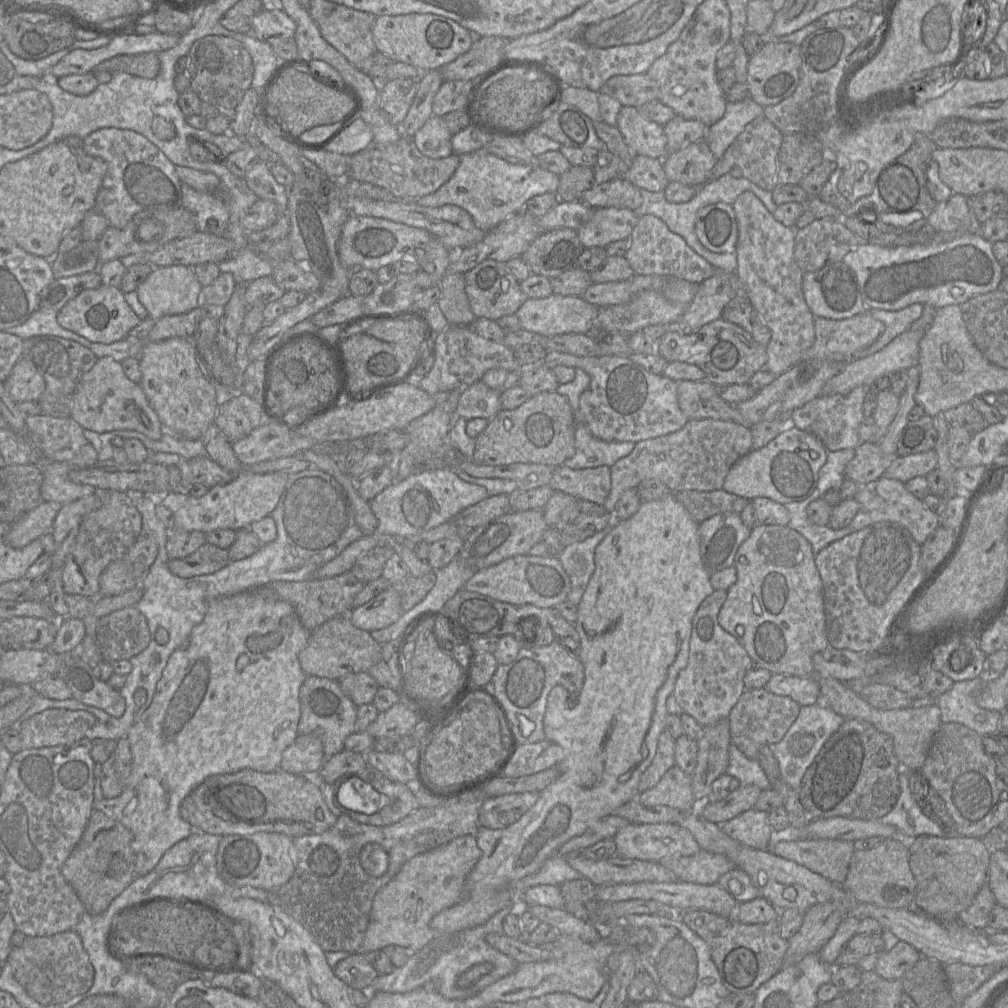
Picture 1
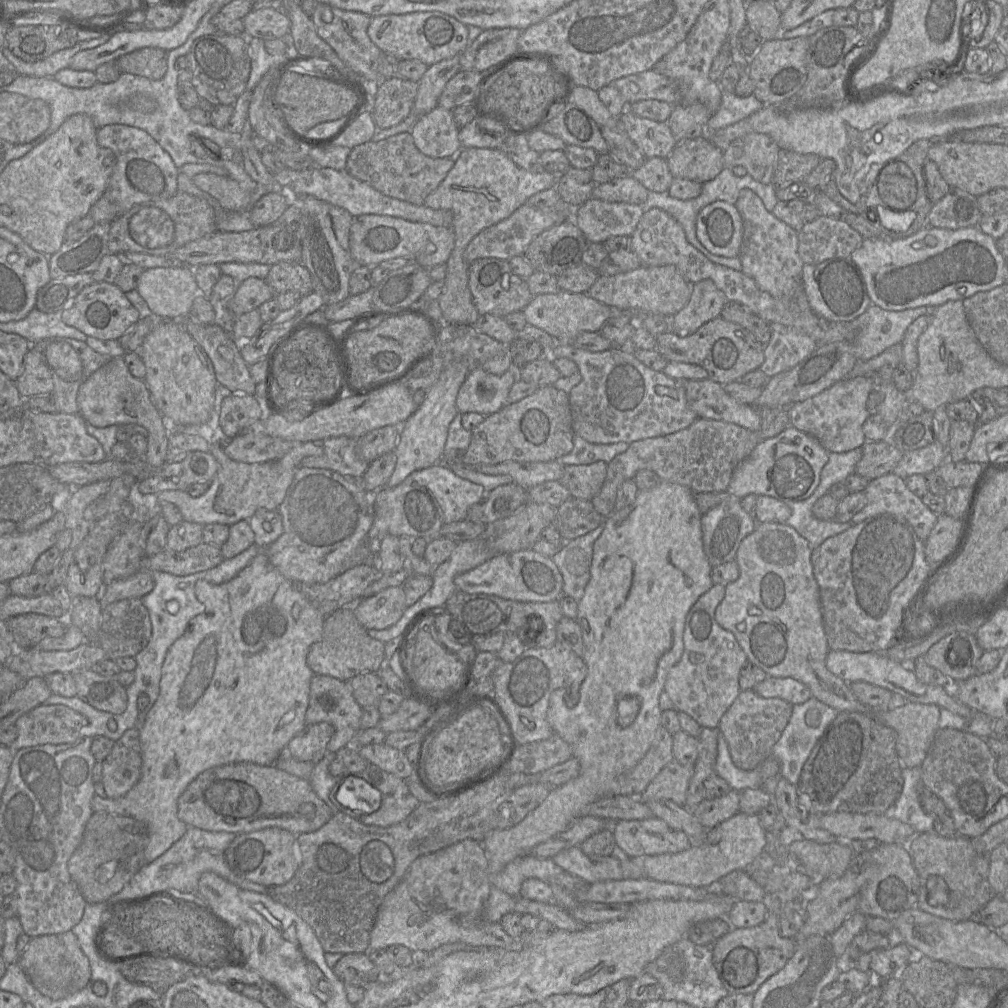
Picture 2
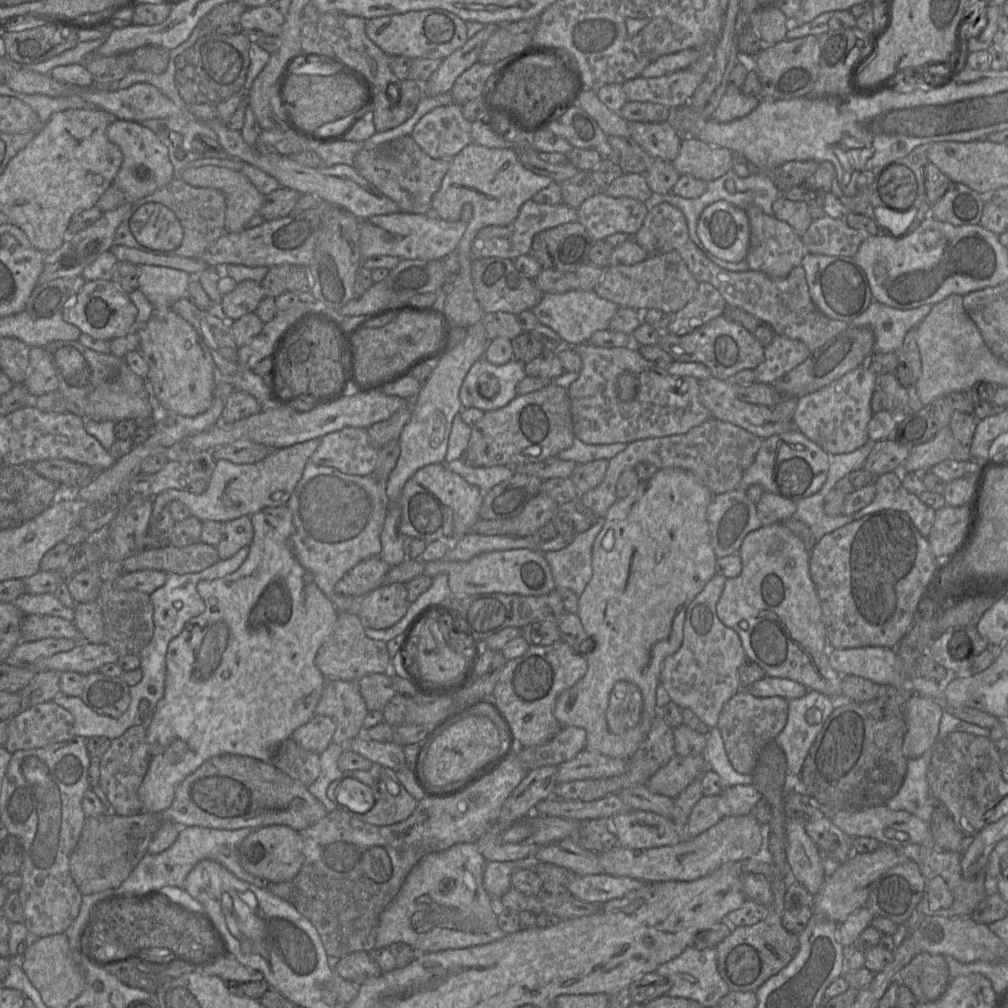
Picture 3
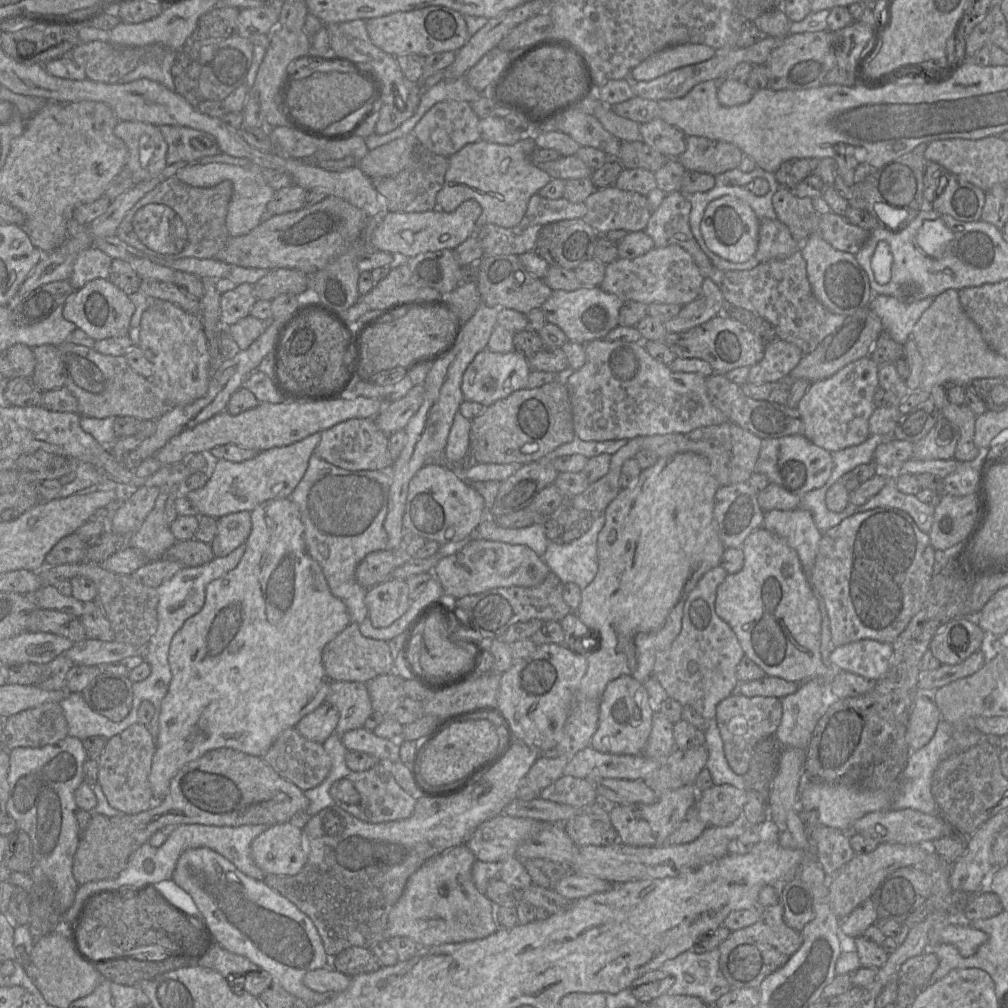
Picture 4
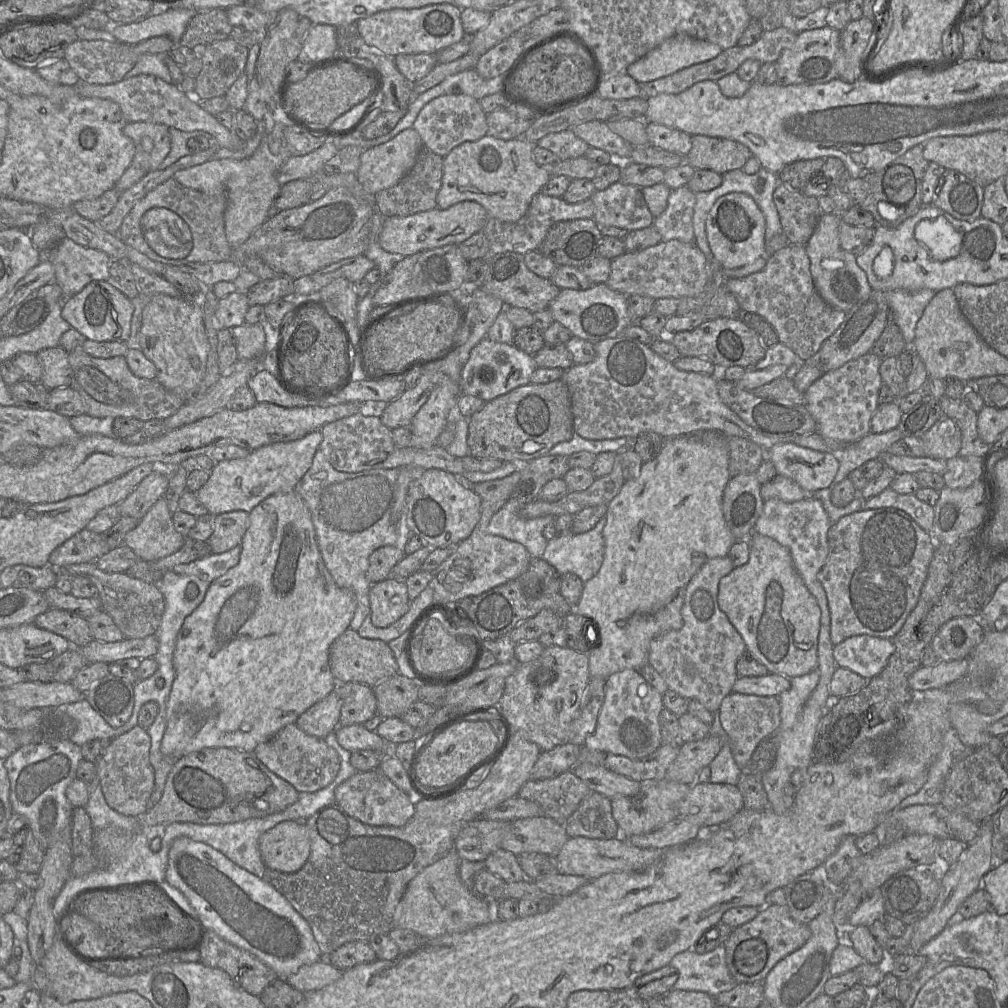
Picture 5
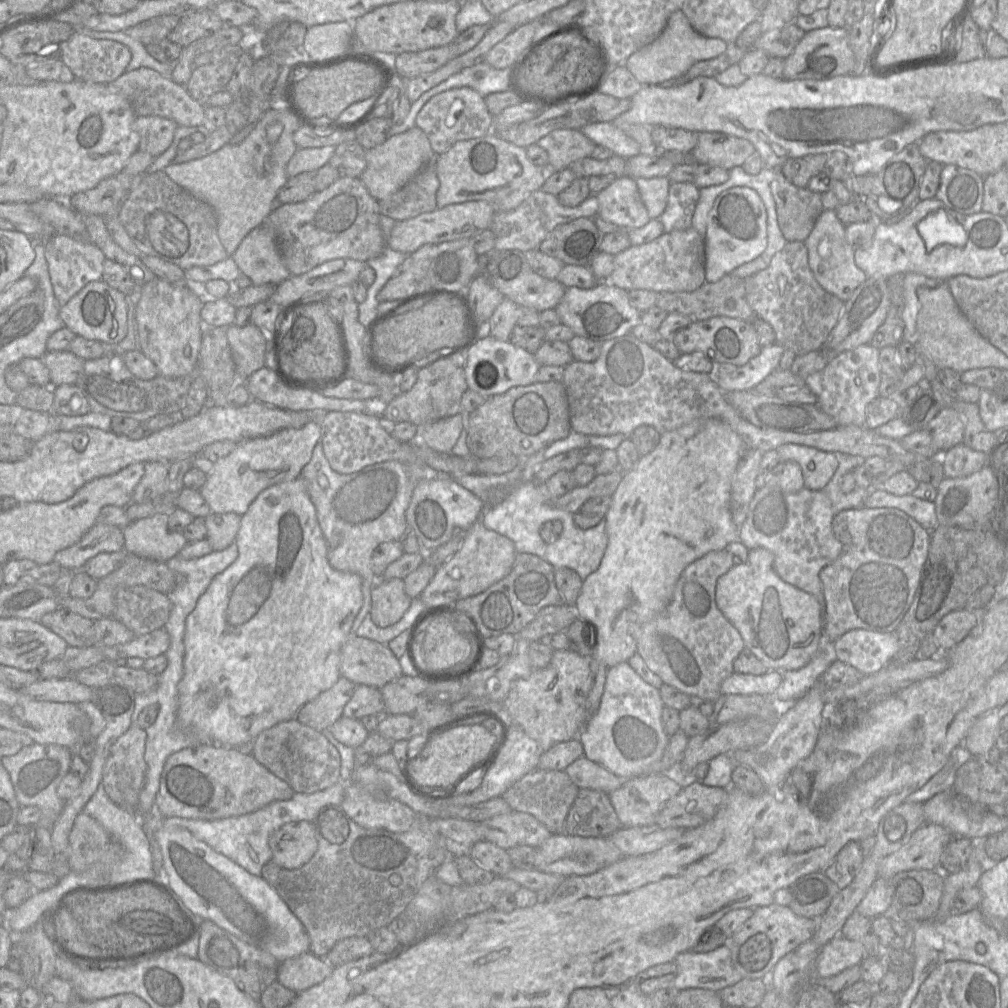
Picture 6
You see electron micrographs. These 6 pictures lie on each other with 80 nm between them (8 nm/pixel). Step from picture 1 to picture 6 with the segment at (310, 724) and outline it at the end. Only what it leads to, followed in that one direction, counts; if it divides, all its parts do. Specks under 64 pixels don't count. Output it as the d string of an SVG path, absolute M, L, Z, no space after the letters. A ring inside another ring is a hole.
M357 685L353 696L346 704L343 715L348 718L359 719L368 715L383 716L385 703L380 689Z

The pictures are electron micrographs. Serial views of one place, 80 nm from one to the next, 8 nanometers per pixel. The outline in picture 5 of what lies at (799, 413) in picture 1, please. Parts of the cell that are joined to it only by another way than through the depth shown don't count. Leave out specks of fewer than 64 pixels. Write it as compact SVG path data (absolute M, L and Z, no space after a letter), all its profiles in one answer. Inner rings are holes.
M869 352L841 367L824 373L805 392L805 406L816 423L816 432L824 438L846 444L854 443L871 432L870 421L878 407L878 394L883 384L879 368L881 359Z

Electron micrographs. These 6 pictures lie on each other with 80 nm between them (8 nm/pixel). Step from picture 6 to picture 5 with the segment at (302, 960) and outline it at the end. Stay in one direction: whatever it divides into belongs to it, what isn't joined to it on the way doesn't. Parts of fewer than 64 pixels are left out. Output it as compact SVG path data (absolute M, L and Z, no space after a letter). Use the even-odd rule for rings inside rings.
M322 958L312 964L301 966L296 973L286 978L286 982L296 990L307 994L336 982L342 973L343 971Z

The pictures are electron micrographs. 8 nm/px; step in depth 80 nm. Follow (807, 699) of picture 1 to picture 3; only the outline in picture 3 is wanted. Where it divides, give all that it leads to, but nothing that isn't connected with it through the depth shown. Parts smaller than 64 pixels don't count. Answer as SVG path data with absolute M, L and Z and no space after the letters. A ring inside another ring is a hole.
M767 675L744 689L755 697L781 697L786 701L801 698L808 692L808 689L798 682Z

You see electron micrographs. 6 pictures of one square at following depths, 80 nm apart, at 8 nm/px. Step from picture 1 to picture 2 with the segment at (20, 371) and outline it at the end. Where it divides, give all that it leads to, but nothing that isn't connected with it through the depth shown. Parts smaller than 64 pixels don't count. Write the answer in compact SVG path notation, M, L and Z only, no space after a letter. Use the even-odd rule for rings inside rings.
M30 350L24 357L23 371L15 380L16 388L23 399L38 395L49 395L54 383L50 370L39 352Z

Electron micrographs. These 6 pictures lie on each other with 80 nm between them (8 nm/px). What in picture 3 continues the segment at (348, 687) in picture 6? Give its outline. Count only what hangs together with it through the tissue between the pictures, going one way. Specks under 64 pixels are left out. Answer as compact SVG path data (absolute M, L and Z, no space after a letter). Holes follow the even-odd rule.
M314 715L307 723L298 727L291 737L306 750L320 755L328 745L332 742L333 735L336 730L336 724L332 718L324 715Z

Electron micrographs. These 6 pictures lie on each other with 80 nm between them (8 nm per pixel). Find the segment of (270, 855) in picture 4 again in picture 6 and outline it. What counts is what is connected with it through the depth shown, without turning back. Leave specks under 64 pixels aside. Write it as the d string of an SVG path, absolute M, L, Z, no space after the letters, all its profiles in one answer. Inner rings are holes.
M305 820L289 822L274 832L268 843L277 865L290 870L300 868L317 851L315 825Z

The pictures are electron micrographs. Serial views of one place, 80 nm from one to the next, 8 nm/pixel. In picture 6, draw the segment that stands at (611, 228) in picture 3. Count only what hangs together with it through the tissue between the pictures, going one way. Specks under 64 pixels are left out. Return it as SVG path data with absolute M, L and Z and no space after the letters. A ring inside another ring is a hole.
M631 176L617 177L596 196L599 204L597 216L621 229L640 228L651 220L636 181Z

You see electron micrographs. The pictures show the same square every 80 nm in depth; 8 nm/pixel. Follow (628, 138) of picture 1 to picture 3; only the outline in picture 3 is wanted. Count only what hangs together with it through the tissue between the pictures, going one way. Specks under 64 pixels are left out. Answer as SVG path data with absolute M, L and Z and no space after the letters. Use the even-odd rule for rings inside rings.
M668 121L628 122L629 136L653 158L672 162L679 153L683 136Z

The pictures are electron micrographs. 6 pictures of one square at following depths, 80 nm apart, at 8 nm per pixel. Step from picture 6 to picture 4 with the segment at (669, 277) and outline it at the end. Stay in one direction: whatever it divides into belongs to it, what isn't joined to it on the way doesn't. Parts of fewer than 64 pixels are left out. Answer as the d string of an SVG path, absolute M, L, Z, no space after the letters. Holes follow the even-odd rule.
M670 245L663 248L654 247L634 259L618 258L607 264L604 279L599 287L605 292L616 295L623 302L685 306L699 296L703 281L704 277L691 255L678 245Z

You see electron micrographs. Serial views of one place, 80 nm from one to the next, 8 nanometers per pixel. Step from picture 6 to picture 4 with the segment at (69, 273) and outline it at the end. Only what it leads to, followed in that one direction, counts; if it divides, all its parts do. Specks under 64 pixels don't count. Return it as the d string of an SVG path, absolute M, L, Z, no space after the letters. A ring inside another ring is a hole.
M89 248L78 256L69 283L75 290L94 279L108 279L113 259L97 248Z

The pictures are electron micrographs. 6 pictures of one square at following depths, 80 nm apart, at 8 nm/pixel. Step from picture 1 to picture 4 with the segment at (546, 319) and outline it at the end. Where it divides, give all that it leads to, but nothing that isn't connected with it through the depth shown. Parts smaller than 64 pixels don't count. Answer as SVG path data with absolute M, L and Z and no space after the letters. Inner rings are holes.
M582 287L575 291L553 291L541 310L548 323L555 324L564 331L568 341L585 345L593 340L604 339L612 329L619 326L619 313L623 304L616 295L605 292L600 287Z

